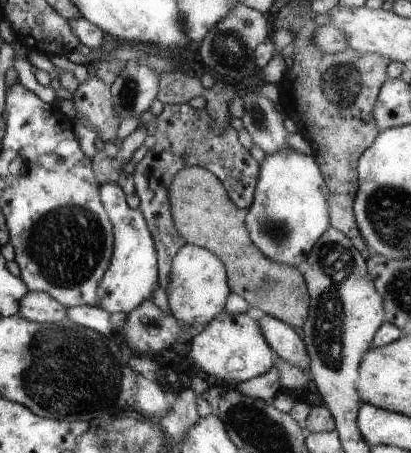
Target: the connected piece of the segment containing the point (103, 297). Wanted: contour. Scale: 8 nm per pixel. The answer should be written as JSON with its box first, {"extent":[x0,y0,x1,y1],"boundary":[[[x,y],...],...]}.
{"extent":[98,183,158,314],"boundary":[[[106,183],[104,185],[104,205],[107,211],[112,211],[112,222],[116,223],[116,259],[111,259],[110,269],[99,283],[98,297],[99,308],[108,314],[123,312],[128,314],[139,307],[142,302],[152,298],[152,292],[158,285],[157,254],[154,241],[147,227],[143,213],[138,209],[130,209],[126,202],[126,195],[118,184]]]}

